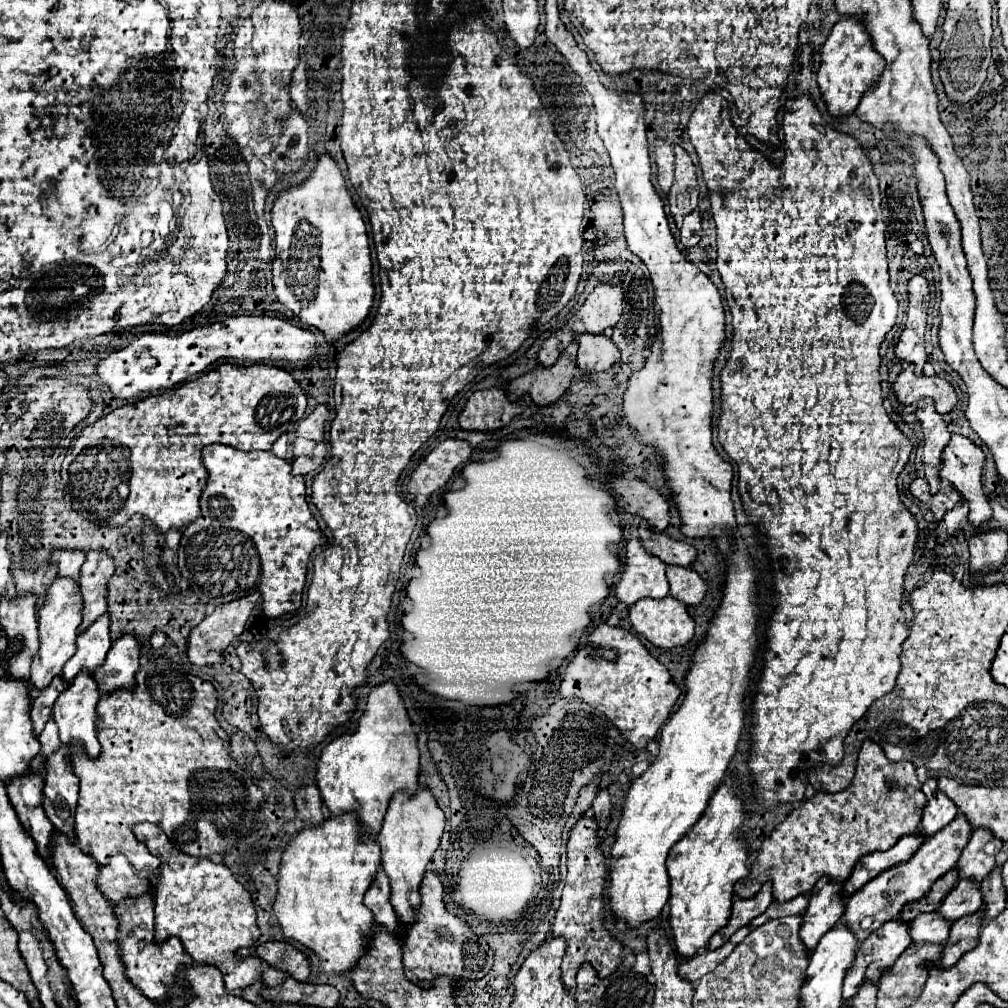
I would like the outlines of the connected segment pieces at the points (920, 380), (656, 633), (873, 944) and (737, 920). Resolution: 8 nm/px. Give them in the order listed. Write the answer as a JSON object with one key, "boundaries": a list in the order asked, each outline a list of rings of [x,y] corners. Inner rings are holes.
{"boundaries":[[[[910,365],[904,369],[898,379],[894,381],[894,391],[900,403],[916,403],[922,397],[932,397],[936,403],[938,413],[950,413],[956,407],[956,391],[954,387],[940,375],[916,375],[914,367]]],[[[674,597],[640,599],[630,607],[630,623],[650,643],[664,649],[686,645],[694,635],[694,619]]],[[[892,919],[884,923],[880,929],[872,931],[870,937],[858,947],[854,965],[846,971],[842,1001],[846,1003],[854,993],[858,993],[858,989],[864,983],[878,985],[878,979],[882,975],[880,963],[894,965],[894,961],[908,945],[910,945],[908,923],[900,919]]],[[[766,881],[766,885],[762,885],[758,895],[754,895],[752,899],[736,899],[734,905],[732,905],[732,915],[728,919],[728,925],[722,927],[722,931],[714,933],[714,937],[708,943],[708,949],[722,947],[740,927],[748,925],[754,917],[762,915],[770,903],[772,903],[772,885],[770,885],[770,881]]]]}

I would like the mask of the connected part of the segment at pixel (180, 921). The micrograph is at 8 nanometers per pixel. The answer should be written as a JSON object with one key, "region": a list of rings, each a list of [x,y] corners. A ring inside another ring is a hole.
{"region":[[[140,823],[134,827],[134,835],[146,843],[148,851],[158,855],[162,859],[160,867],[160,879],[156,883],[156,893],[154,893],[154,913],[156,913],[156,943],[162,945],[166,939],[172,935],[180,937],[186,953],[204,965],[214,965],[222,971],[226,991],[236,991],[236,989],[246,989],[252,983],[256,983],[262,977],[262,959],[258,957],[240,957],[236,951],[240,947],[256,945],[260,939],[260,929],[256,925],[256,909],[252,903],[250,893],[236,881],[236,877],[230,873],[230,869],[222,863],[214,863],[210,859],[198,859],[190,857],[168,841],[168,837],[152,823]]]}

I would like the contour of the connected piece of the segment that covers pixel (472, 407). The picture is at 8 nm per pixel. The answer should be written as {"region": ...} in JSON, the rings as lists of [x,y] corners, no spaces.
{"region":[[[484,389],[474,391],[472,397],[466,401],[458,421],[462,429],[476,429],[476,431],[492,431],[508,425],[512,417],[522,413],[524,409],[518,403],[506,399],[502,389]]]}

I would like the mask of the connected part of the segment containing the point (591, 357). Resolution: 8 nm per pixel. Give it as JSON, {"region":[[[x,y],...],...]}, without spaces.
{"region":[[[582,333],[578,335],[578,343],[578,367],[582,371],[606,371],[620,361],[618,347],[604,335]]]}

